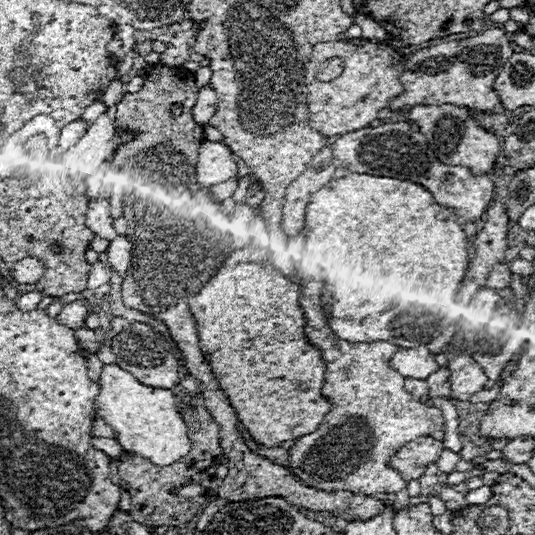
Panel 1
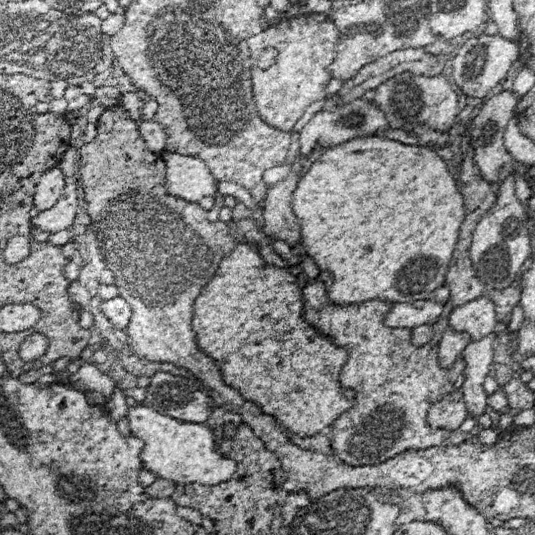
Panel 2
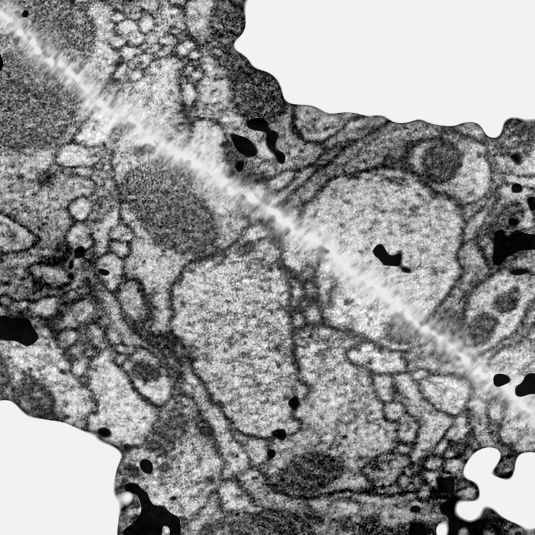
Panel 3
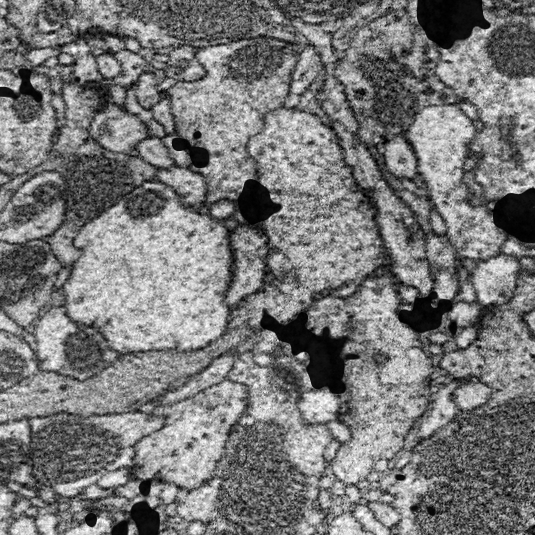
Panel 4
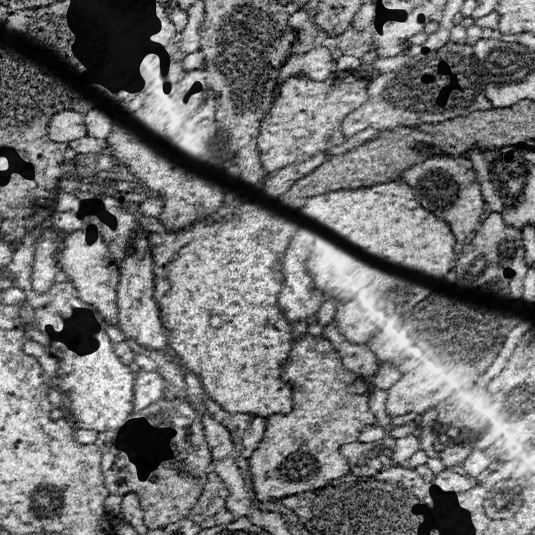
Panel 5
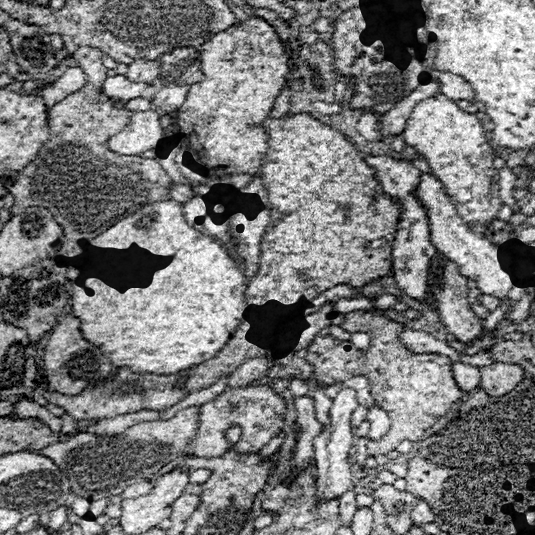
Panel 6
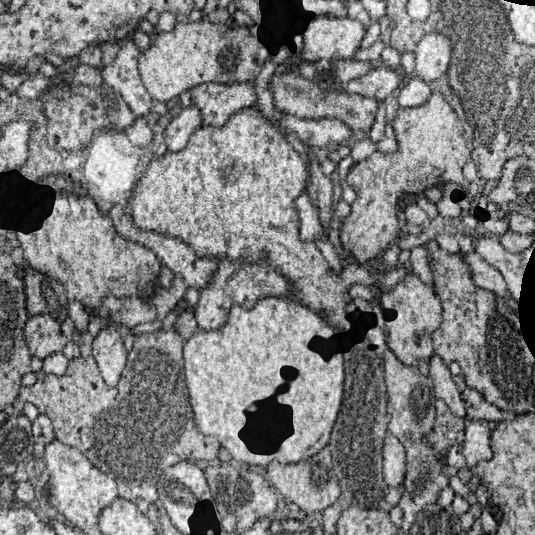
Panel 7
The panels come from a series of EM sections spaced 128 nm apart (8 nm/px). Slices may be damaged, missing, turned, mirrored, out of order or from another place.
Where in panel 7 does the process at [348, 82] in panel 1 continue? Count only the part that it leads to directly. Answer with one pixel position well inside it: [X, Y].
[411, 309]

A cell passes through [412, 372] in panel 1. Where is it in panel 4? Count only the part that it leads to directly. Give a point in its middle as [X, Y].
[191, 185]

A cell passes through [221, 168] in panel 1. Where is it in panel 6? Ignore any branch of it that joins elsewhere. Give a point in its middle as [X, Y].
[334, 475]

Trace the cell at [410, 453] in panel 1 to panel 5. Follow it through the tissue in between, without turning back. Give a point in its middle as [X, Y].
[365, 459]

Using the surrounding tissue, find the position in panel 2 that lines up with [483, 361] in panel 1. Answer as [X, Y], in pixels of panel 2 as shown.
[496, 288]

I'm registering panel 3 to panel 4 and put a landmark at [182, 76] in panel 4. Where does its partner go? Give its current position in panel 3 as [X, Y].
[370, 459]

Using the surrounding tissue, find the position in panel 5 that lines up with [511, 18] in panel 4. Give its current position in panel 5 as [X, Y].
[46, 527]

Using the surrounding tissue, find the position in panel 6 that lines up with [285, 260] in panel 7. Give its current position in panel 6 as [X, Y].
[279, 283]

